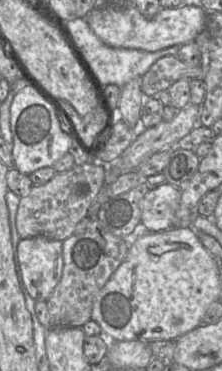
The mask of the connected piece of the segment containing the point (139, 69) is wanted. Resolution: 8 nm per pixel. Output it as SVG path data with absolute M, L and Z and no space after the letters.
M77 17L66 21L67 27L73 39L80 48L81 53L87 61L94 79L102 89L108 84L115 84L122 88L134 78L141 78L158 59L167 55L176 55L182 45L174 45L166 49L148 52L139 49L112 48L103 43L91 30L85 17Z

